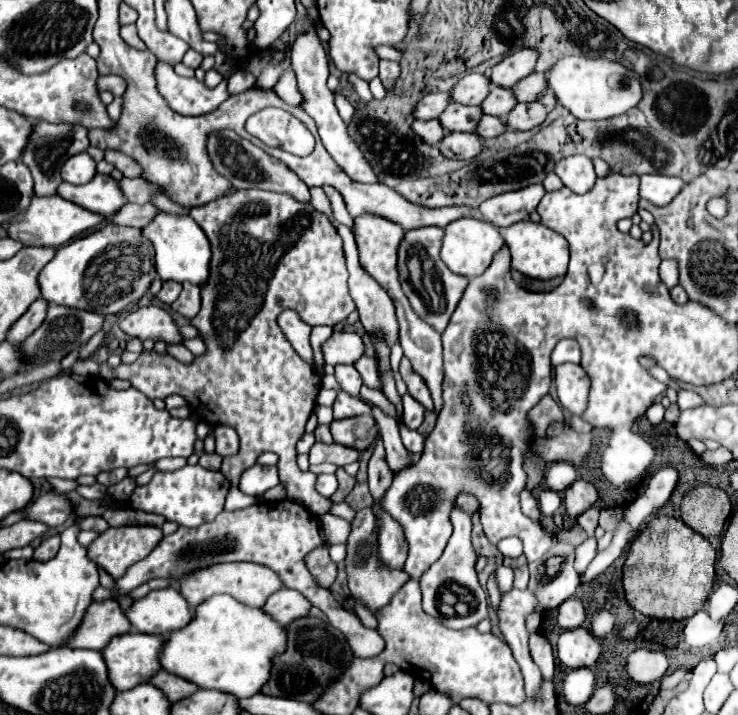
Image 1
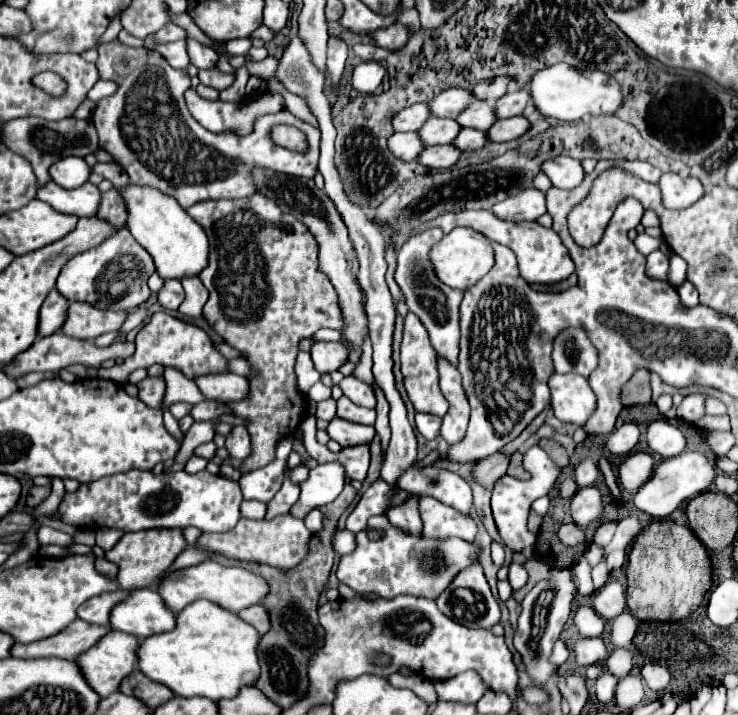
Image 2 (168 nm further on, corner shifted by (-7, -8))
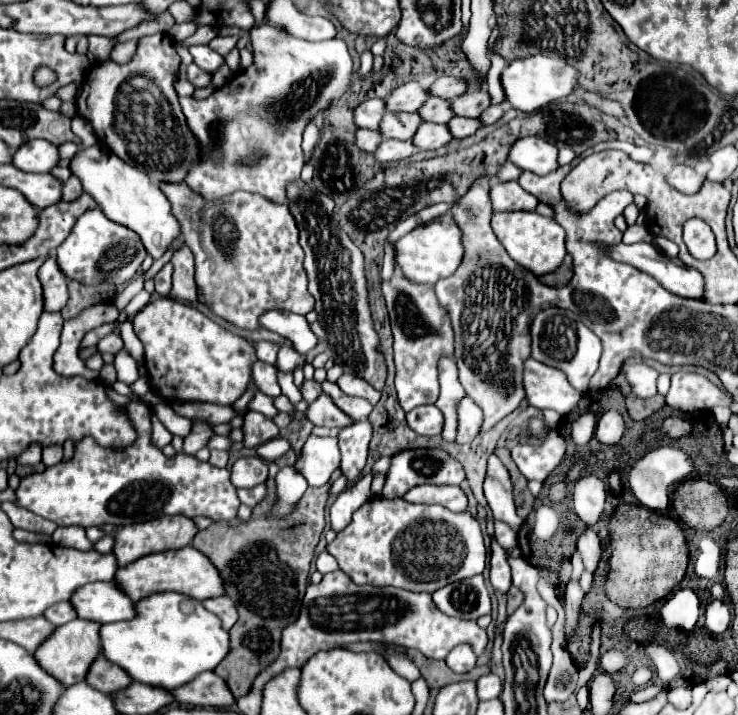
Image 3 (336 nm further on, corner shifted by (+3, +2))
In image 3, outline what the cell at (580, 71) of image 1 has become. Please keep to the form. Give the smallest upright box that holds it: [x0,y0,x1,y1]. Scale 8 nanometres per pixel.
[501,55,579,113]

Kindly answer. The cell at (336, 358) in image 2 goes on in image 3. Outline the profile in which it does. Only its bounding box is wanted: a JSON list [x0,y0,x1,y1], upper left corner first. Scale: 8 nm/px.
[261,311,317,353]

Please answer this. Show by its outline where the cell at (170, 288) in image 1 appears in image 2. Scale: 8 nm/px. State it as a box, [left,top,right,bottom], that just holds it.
[159,279,185,309]

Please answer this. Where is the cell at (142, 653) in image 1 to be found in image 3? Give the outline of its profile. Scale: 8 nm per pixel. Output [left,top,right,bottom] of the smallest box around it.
[35,619,101,685]

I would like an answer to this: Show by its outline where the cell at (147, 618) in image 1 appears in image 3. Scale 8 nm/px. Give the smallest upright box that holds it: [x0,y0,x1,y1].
[71,583,137,623]

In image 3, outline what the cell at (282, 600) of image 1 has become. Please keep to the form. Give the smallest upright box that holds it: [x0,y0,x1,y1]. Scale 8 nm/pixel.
[203,595,239,629]

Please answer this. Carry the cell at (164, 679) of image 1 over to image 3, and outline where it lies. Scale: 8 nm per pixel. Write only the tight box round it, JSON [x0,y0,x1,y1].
[87,655,133,693]

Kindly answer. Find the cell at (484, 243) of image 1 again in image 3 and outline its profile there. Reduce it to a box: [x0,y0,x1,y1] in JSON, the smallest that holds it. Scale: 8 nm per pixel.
[397,213,465,285]

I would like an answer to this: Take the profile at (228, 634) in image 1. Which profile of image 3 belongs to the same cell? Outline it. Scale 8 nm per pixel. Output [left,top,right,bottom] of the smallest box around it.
[101,593,231,689]

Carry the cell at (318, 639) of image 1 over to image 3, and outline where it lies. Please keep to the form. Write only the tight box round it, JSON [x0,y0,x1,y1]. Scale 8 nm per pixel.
[191,477,331,697]

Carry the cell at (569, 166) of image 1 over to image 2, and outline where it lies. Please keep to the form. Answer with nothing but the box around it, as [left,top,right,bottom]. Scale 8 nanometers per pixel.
[541,157,583,189]

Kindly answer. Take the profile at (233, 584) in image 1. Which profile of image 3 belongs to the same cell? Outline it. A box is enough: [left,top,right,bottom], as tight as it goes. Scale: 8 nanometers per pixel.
[115,545,225,601]

